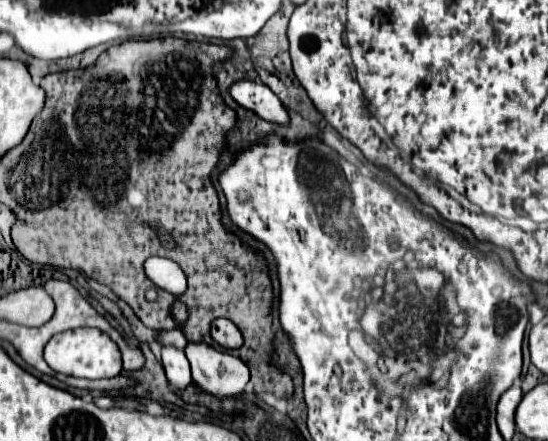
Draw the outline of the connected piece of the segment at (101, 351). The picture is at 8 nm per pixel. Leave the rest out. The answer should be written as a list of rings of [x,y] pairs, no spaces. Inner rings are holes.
[[[80,327],[54,335],[44,349],[44,359],[54,371],[72,377],[108,379],[122,373],[122,355],[118,345],[96,327]]]

